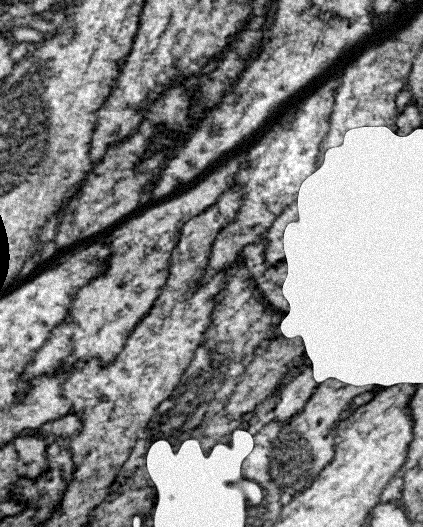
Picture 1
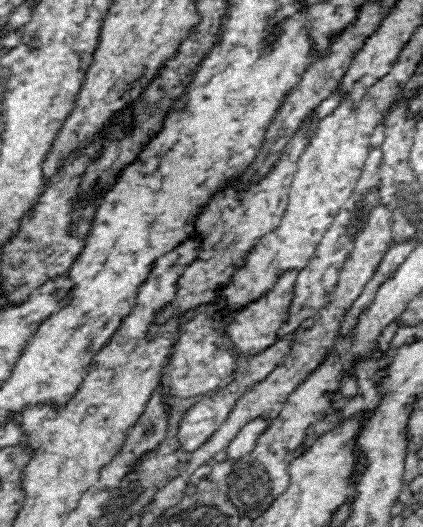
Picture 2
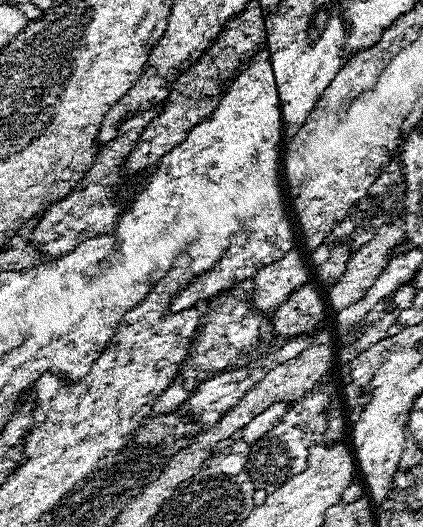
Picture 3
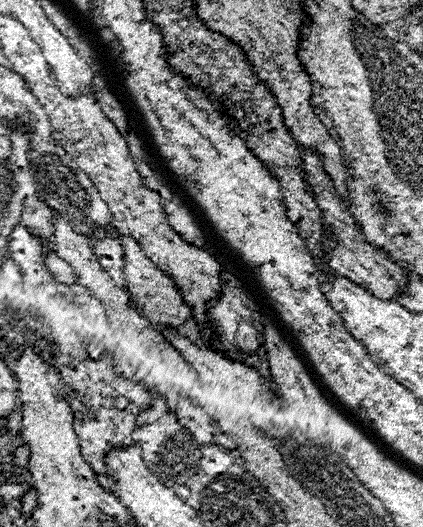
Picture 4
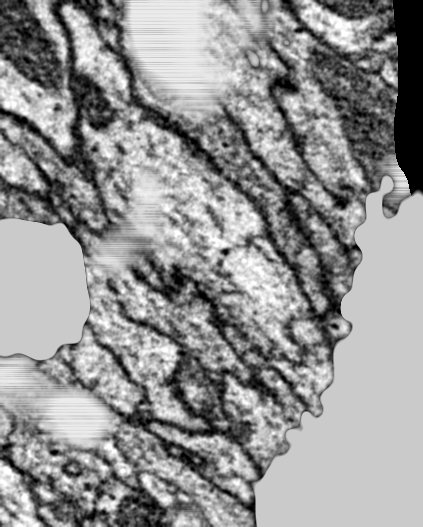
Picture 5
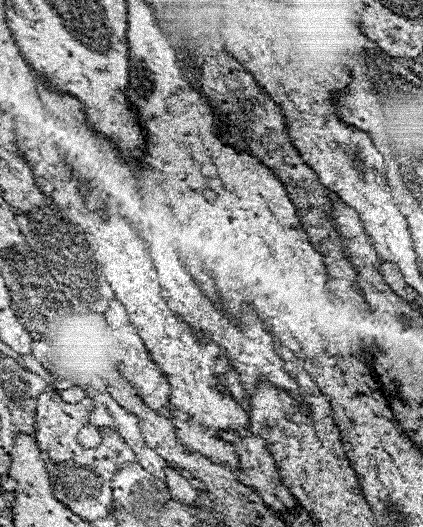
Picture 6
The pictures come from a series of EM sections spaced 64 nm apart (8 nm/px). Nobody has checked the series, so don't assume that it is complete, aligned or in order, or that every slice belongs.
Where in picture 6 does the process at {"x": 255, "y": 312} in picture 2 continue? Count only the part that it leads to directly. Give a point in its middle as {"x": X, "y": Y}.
{"x": 122, "y": 342}

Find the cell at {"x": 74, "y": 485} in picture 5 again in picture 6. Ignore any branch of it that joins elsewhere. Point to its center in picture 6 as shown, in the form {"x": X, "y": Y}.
{"x": 83, "y": 477}

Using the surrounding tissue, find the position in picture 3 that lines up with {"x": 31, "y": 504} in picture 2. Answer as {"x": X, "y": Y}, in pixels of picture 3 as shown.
{"x": 41, "y": 461}

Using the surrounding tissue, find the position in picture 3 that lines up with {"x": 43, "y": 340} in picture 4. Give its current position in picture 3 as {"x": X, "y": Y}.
{"x": 390, "y": 362}

